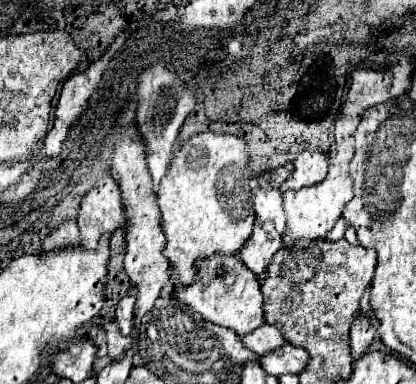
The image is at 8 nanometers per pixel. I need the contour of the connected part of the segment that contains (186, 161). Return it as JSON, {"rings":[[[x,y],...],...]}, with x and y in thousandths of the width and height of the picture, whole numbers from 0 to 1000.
{"rings":[[[481,344],[457,354],[433,380],[433,391],[413,406],[399,458],[385,474],[375,531],[380,547],[389,552],[385,578],[404,625],[394,646],[394,667],[409,677],[413,703],[428,708],[423,740],[457,740],[471,724],[466,682],[476,672],[510,667],[519,651],[534,651],[538,661],[567,661],[582,646],[582,635],[596,625],[611,589],[611,542],[601,521],[601,484],[596,484],[601,443],[591,422],[596,422],[596,391],[587,365],[558,349],[524,349],[524,344]]]}

